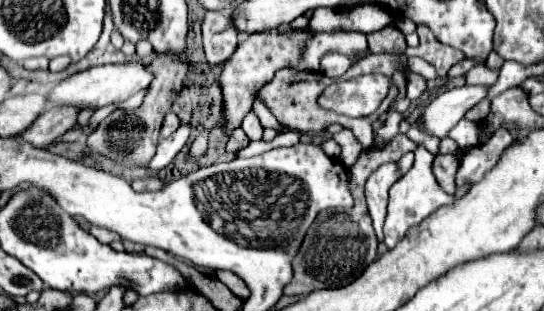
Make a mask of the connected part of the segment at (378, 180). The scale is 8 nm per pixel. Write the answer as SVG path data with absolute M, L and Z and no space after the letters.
M384 163L380 165L368 179L364 185L364 193L366 193L366 203L368 203L368 211L370 217L374 221L374 229L376 229L376 237L378 241L382 241L382 225L386 219L386 203L388 203L388 189L392 183L396 183L400 179L400 169L398 163Z

